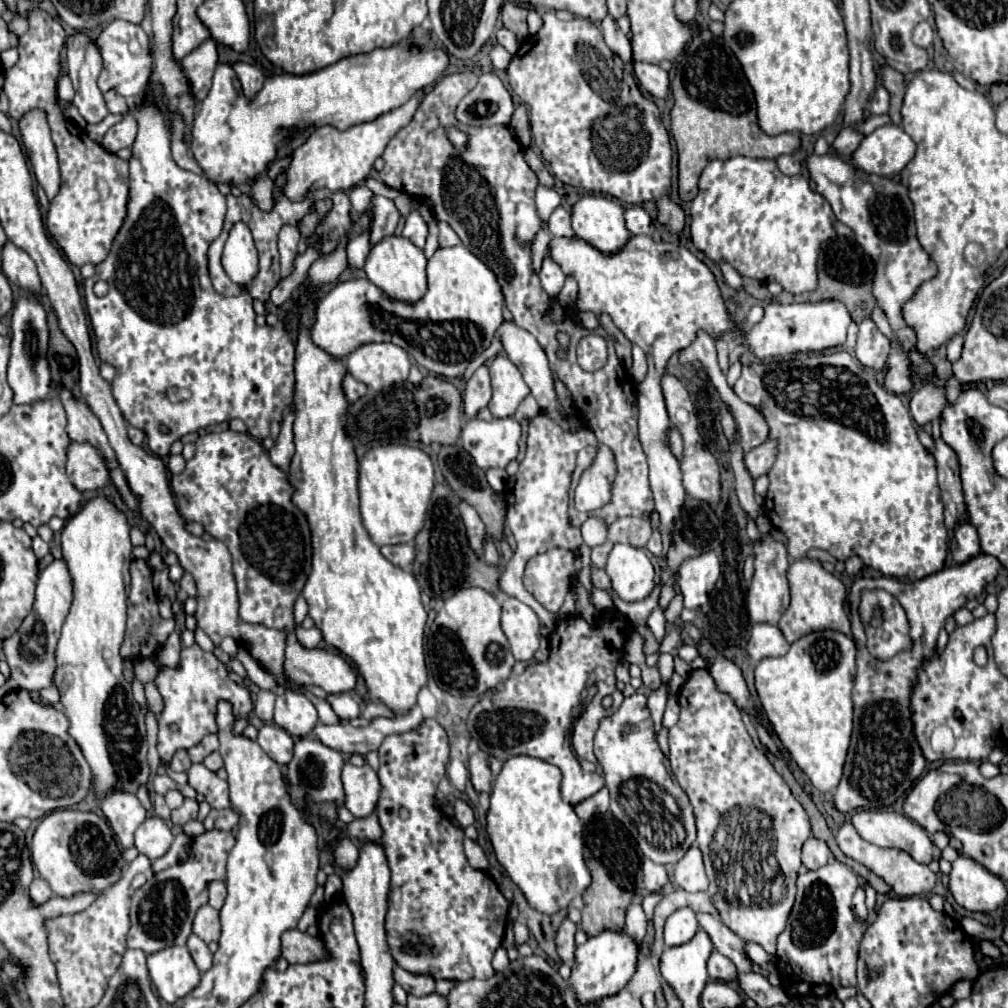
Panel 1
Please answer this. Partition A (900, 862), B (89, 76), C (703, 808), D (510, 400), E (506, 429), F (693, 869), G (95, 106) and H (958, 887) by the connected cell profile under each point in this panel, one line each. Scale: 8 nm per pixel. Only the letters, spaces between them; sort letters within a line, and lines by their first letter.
A
B G
C
D
E
F
H

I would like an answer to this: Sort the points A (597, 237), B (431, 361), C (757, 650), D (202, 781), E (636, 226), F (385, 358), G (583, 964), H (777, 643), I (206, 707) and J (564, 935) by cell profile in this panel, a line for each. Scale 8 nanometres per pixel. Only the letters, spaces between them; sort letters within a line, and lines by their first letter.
A
B
C H
D
E
F
G
I
J

